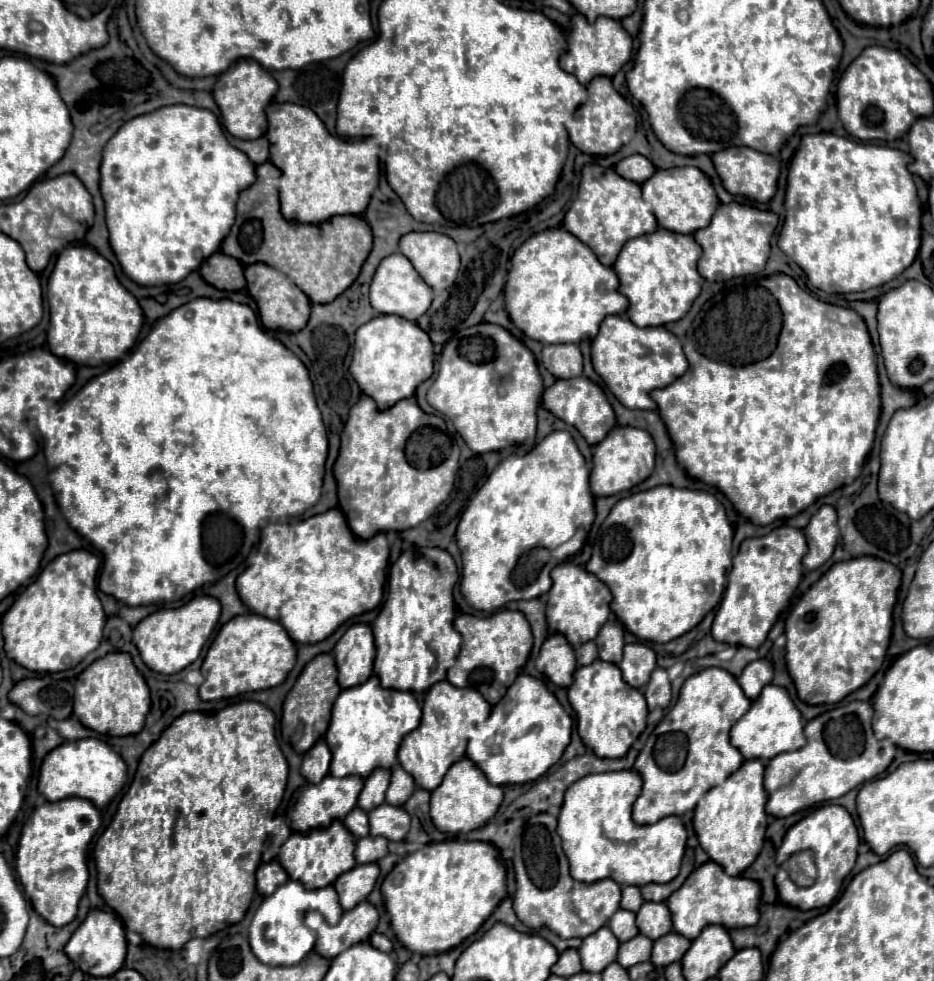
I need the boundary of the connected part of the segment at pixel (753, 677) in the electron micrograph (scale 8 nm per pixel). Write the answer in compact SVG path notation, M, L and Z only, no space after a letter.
M756 659L744 667L742 675L738 677L738 683L748 699L756 699L762 687L772 681L772 675L774 675L772 663L768 659Z

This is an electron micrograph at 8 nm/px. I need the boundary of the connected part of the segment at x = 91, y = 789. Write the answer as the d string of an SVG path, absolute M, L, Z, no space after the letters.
M96 737L64 741L56 749L52 749L40 767L38 791L46 797L46 801L66 799L70 795L78 795L80 799L90 799L96 807L108 805L126 783L126 763L122 757L104 741Z

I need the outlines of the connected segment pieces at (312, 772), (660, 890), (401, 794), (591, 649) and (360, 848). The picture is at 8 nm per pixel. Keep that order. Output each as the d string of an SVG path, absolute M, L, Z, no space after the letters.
M320 739L310 751L304 753L304 761L302 761L302 777L308 783L320 783L326 775L328 775L328 767L330 767L330 749L326 745L324 739Z
M682 869L682 873L668 881L668 883L648 883L642 887L642 897L644 899L654 899L654 901L666 901L670 897L670 893L674 893L686 879L686 875L690 873L692 869Z
M400 765L392 767L392 779L390 779L390 787L386 791L386 801L394 803L394 805L404 805L410 795L414 793L416 783L412 779L412 775L408 775Z
M586 641L580 647L576 647L576 655L578 655L578 665L586 665L592 663L598 657L598 647L596 641Z
M366 835L356 843L356 863L374 863L388 855L388 839L378 835Z

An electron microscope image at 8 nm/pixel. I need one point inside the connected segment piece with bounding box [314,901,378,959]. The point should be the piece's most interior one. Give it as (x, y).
(359, 923)

